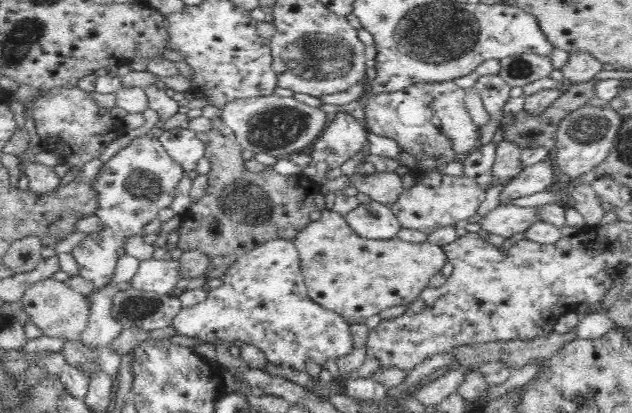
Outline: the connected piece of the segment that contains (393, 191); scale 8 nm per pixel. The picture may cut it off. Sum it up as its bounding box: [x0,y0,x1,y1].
[319,171,403,206]

